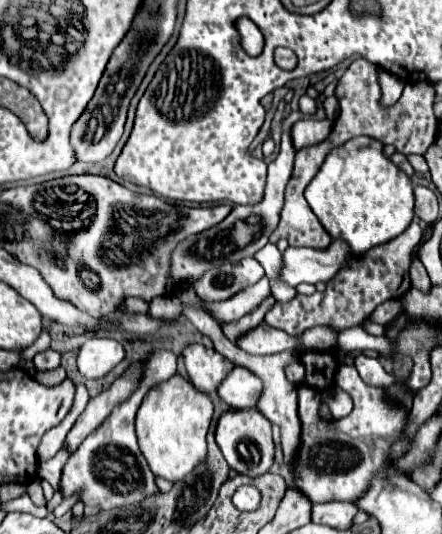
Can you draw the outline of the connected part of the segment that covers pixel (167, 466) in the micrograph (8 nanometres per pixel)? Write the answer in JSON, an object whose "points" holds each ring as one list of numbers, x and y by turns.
{"points":[[173,374,169,380,153,386,149,394,145,394,135,418,135,434,139,450,145,456,153,474,169,482,177,482,185,478,189,470,201,464,207,454,205,436,211,418,213,418,213,404,209,394,197,390,181,374]]}

